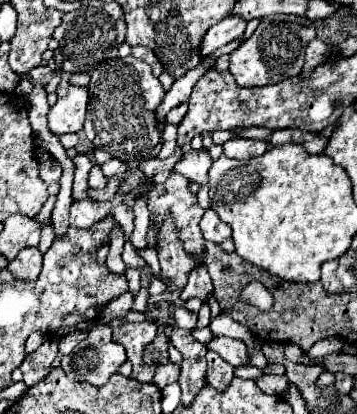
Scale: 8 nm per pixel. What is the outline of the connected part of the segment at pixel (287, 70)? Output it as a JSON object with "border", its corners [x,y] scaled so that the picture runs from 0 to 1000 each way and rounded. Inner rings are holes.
{"border":[[[734,51],[695,99],[644,128],[644,176],[672,210],[739,210],[807,186],[829,186],[852,157],[863,104],[885,89],[880,65],[835,56],[751,56]]]}

